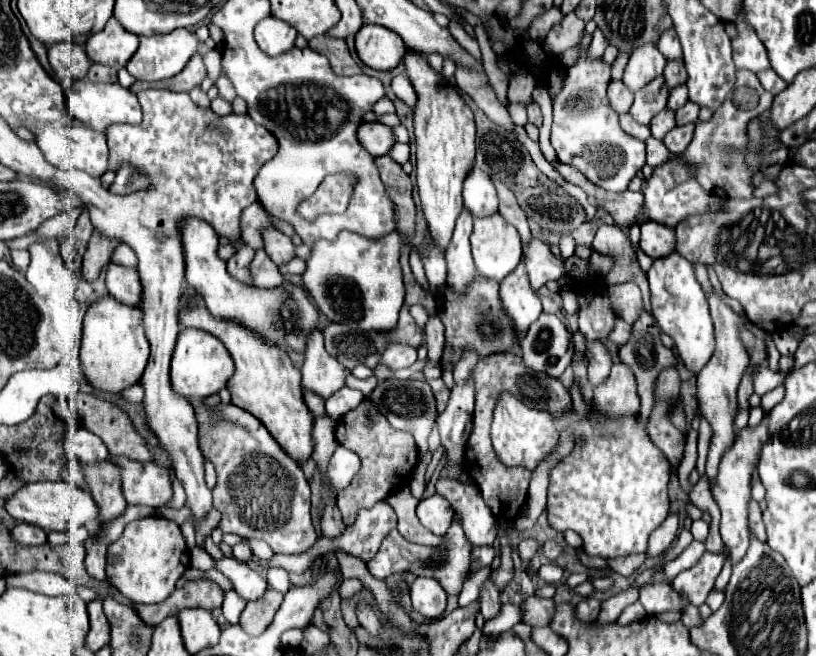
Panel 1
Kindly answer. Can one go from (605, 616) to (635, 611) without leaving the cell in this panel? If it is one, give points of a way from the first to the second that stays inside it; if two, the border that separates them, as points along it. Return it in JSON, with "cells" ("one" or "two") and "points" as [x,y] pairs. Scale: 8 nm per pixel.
{"cells":"two","points":[[617,621],[621,612],[627,606],[639,601]]}

